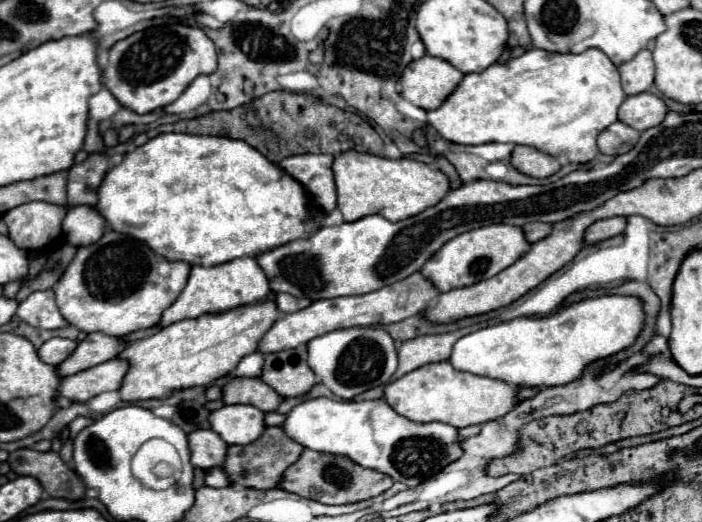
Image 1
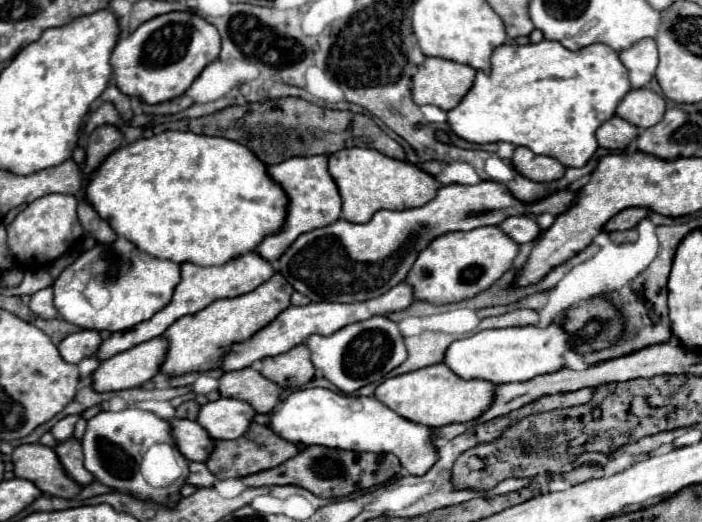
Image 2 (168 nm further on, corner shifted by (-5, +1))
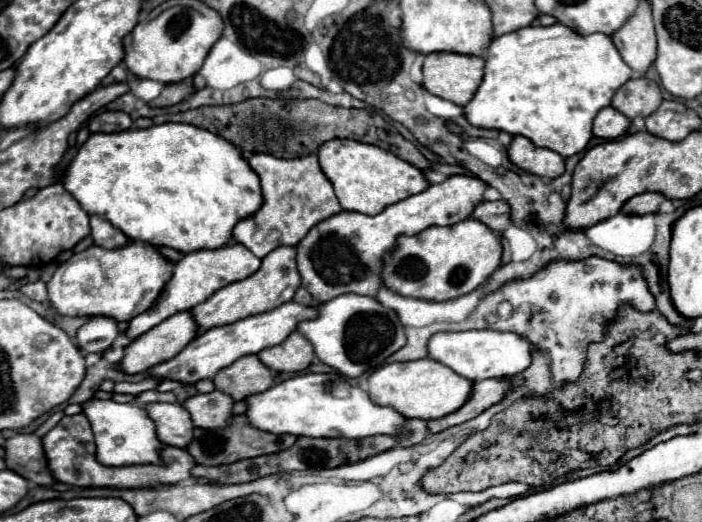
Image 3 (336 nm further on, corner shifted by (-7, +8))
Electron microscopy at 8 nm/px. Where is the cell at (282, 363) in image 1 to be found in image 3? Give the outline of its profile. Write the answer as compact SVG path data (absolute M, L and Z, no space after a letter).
M294 331L284 343L260 351L258 359L278 373L298 373L312 363L314 349L310 347L310 341L302 337L302 333Z

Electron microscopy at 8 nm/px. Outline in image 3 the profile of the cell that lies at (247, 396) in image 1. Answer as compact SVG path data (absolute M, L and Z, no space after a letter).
M246 355L222 369L214 377L218 391L228 393L234 401L246 399L246 395L258 395L274 385L274 373L260 363L256 355Z

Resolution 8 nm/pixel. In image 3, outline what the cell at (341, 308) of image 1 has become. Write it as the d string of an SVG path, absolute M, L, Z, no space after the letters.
M296 301L284 303L284 305L280 305L272 311L240 319L232 325L208 329L204 335L190 341L176 357L152 367L150 373L160 375L162 379L176 379L176 381L182 381L182 383L196 383L200 379L212 379L220 369L238 361L242 355L256 355L262 349L280 345L282 341L286 341L286 337L292 331L296 331L298 323L302 323L306 319L316 319L316 317L318 317L318 307L316 305L300 305Z

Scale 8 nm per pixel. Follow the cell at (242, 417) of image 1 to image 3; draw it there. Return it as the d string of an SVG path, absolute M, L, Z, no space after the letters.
M212 391L206 395L194 395L190 397L184 407L192 415L192 421L196 427L202 429L214 429L214 427L226 427L232 419L234 399L222 391Z

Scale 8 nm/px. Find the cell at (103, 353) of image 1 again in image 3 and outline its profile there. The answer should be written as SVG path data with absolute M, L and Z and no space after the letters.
M234 243L234 245L226 245L226 247L220 247L220 249L214 249L214 251L194 251L194 253L186 253L180 257L180 261L174 265L174 275L172 279L166 283L166 287L162 289L158 301L144 313L136 315L130 323L128 323L128 329L126 329L126 337L128 339L136 339L140 337L142 333L146 333L148 329L156 327L158 323L162 323L164 319L172 317L174 313L180 313L180 311L190 311L192 307L204 303L210 295L214 295L218 289L234 283L234 281L242 281L250 275L254 275L258 269L260 269L260 259L248 251L246 247L242 247L240 243Z

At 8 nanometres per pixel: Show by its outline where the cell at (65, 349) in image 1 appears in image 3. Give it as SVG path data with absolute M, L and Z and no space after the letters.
M92 317L76 333L76 345L82 351L106 351L120 335L118 325L110 317Z

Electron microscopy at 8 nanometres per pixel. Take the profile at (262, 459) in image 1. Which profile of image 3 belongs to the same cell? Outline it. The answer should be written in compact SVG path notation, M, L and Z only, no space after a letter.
M236 415L232 417L230 425L224 429L194 429L194 439L186 447L186 451L200 465L230 465L242 459L252 459L252 457L290 449L294 443L296 443L296 435L274 435L268 431L258 431L256 427L250 427L250 421L246 419L246 415Z

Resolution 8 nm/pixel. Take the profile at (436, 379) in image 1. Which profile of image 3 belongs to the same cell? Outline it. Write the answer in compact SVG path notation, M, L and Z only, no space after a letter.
M430 357L406 363L390 363L376 369L368 377L368 393L374 403L390 405L396 411L400 411L406 419L426 419L426 421L442 419L458 411L458 407L462 407L462 403L470 399L470 387L474 387L470 379L454 373L450 367Z

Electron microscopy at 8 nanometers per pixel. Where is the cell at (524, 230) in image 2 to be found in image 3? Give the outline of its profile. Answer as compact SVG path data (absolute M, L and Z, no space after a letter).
M484 201L474 209L472 217L482 221L484 225L488 225L494 231L504 231L512 225L510 205L506 201Z

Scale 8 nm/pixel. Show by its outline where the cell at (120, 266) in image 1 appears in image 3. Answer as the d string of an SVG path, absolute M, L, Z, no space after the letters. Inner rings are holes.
M130 241L130 245L126 247L116 247L116 249L104 249L104 247L96 247L92 245L90 249L76 253L70 261L62 263L56 273L52 275L52 279L48 281L48 301L50 305L62 313L62 315L70 315L70 317L112 317L116 321L130 321L132 317L140 315L142 311L148 311L154 301L158 299L162 287L170 281L170 275L174 273L174 263L168 261L158 247L150 245L150 243L140 243L140 241ZM94 255L100 259L102 269L106 273L106 283L100 289L84 289L84 287L72 287L72 285L64 285L62 283L62 273L64 269L82 257Z

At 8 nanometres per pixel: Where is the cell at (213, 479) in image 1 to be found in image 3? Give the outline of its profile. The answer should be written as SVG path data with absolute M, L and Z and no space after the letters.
M84 413L64 417L52 431L48 431L42 437L48 467L52 475L68 485L78 487L124 487L124 489L136 489L136 487L160 487L160 485L174 485L178 481L192 477L192 467L196 465L194 459L190 459L190 453L186 449L170 447L166 445L162 449L162 461L164 465L138 465L138 467L104 467L96 461L96 445L92 437L90 423Z

